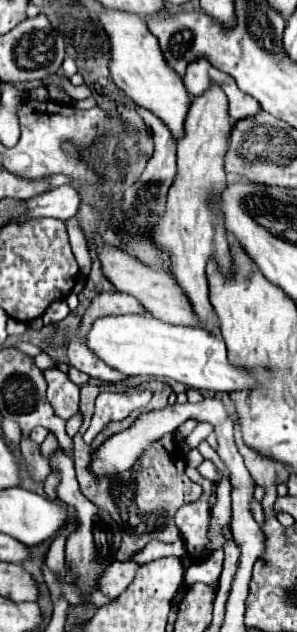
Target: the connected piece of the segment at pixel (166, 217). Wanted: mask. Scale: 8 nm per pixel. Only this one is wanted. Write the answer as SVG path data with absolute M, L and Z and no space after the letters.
M213 87L199 99L193 99L191 109L185 119L183 137L177 141L177 175L167 193L165 213L155 223L149 239L161 251L171 255L171 277L187 295L193 313L199 317L199 323L209 333L215 331L217 317L209 301L209 283L205 267L209 261L215 261L219 271L225 277L233 273L233 259L223 227L215 223L215 215L207 211L207 197L213 191L219 191L225 181L223 155L227 151L227 135L231 131L231 121L227 119L227 97L219 87Z

